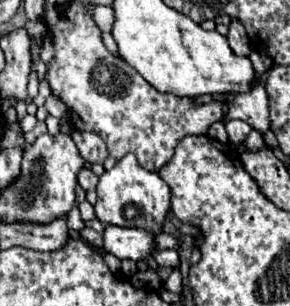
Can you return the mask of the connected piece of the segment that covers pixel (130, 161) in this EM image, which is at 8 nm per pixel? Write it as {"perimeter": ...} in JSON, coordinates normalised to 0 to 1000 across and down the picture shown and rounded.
{"perimeter":[[[466,503],[424,510],[383,556],[341,575],[328,699],[355,732],[500,745],[514,758],[548,758],[583,680],[590,680],[590,614],[541,562],[486,549]]]}

